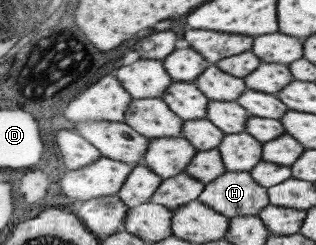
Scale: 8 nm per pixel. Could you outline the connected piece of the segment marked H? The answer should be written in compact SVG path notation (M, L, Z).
M225 171L221 177L207 182L196 200L229 220L243 214L257 214L267 206L265 190L247 172Z

